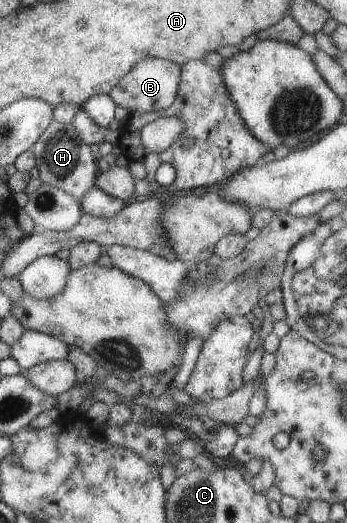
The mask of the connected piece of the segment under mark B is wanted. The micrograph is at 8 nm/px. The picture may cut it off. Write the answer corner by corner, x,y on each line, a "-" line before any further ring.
144,58
140,60
128,74
120,78
120,82
109,92
110,98
118,106
126,108
130,114
135,112
151,113
166,110
176,100
182,67
160,58

